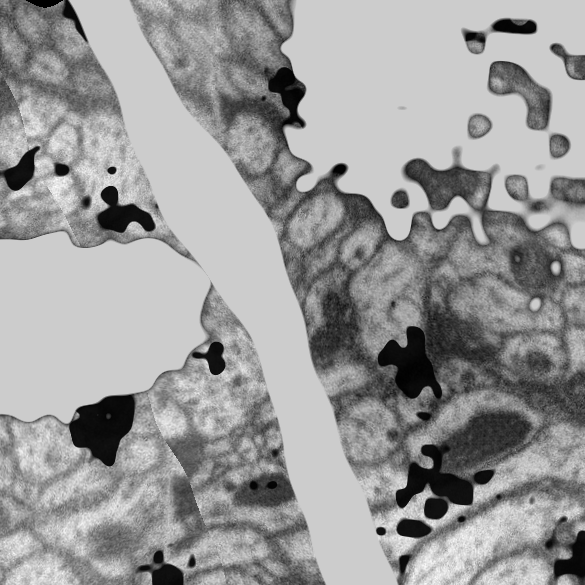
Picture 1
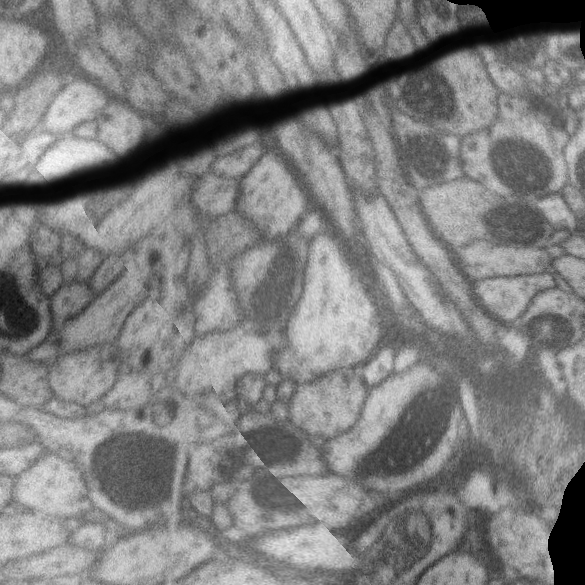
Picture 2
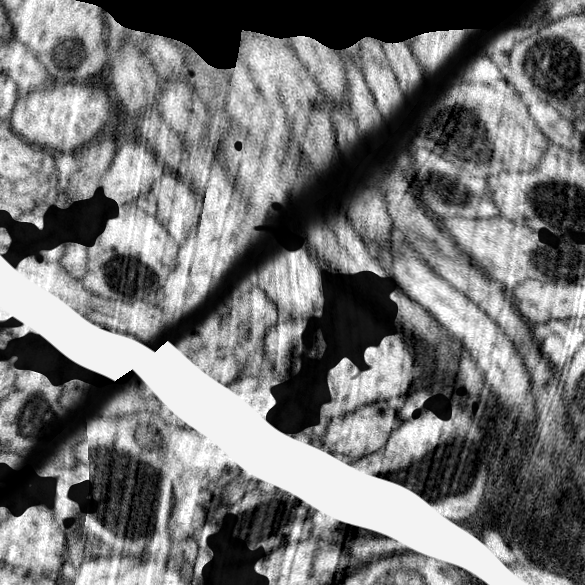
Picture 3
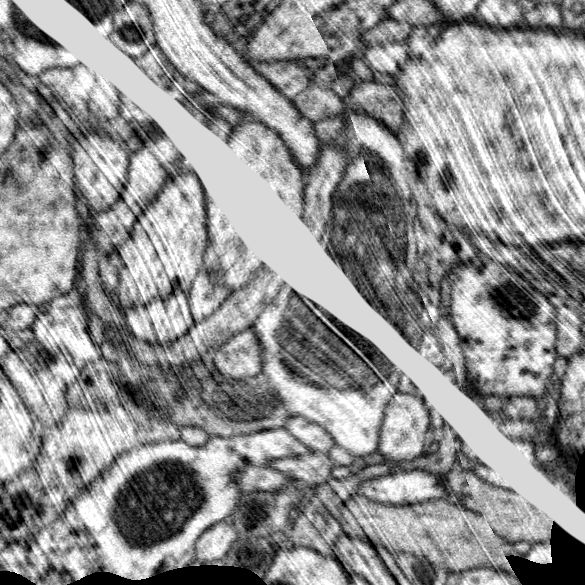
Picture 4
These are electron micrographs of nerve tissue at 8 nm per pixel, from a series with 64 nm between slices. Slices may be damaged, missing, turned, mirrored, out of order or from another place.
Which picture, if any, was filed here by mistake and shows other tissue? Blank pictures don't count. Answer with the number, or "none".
4

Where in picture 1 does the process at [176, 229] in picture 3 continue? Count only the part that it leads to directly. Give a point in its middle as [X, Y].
[63, 145]

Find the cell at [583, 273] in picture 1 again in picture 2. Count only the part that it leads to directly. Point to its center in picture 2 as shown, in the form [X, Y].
[577, 246]

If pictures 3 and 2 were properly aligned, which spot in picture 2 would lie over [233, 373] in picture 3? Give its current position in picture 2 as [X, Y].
[189, 331]

